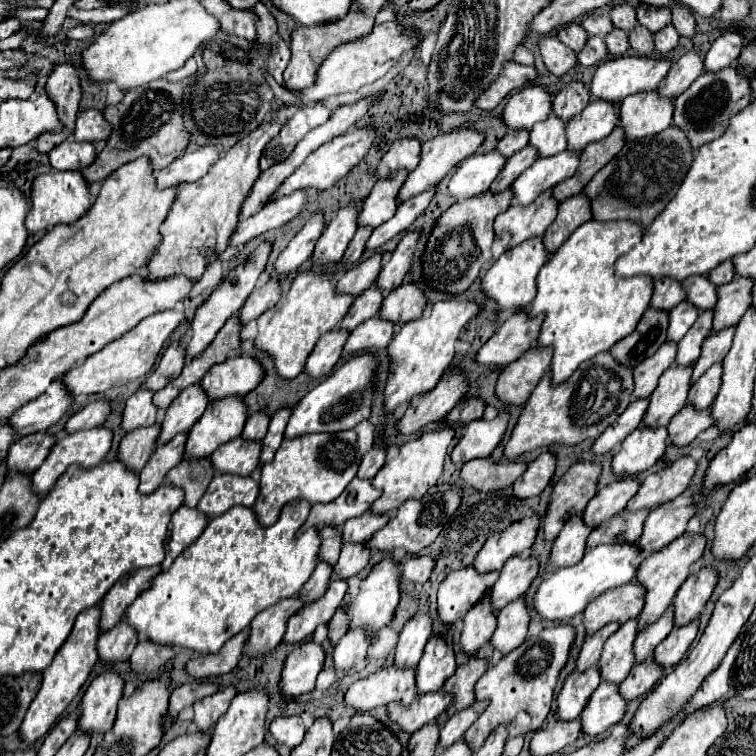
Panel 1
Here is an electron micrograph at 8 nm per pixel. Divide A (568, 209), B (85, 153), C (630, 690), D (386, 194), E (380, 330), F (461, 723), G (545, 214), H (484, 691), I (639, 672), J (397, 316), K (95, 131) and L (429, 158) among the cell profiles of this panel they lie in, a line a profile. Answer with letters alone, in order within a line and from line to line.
A
B
C I
D
E
F
G
H
J
K
L

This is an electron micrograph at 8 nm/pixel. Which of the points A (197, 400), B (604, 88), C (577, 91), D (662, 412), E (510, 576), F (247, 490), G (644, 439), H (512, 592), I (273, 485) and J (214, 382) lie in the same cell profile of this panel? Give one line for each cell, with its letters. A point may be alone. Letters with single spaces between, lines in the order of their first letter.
A
B
C
D
E H
F
G
I
J

